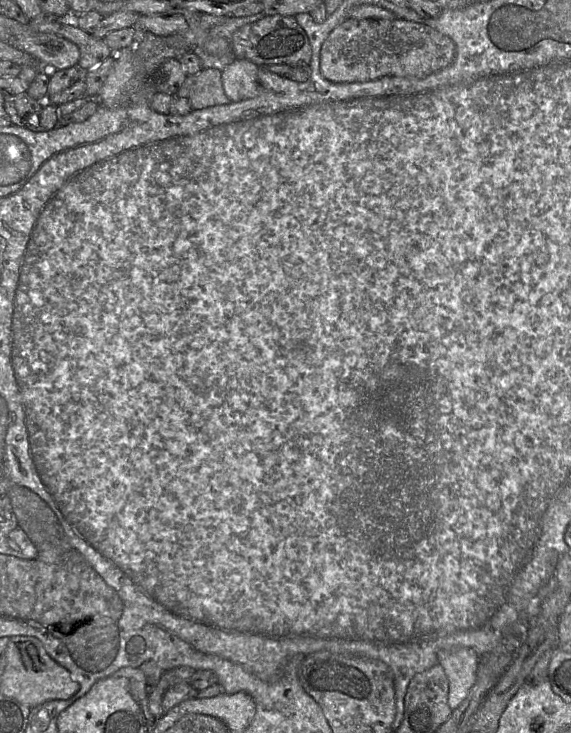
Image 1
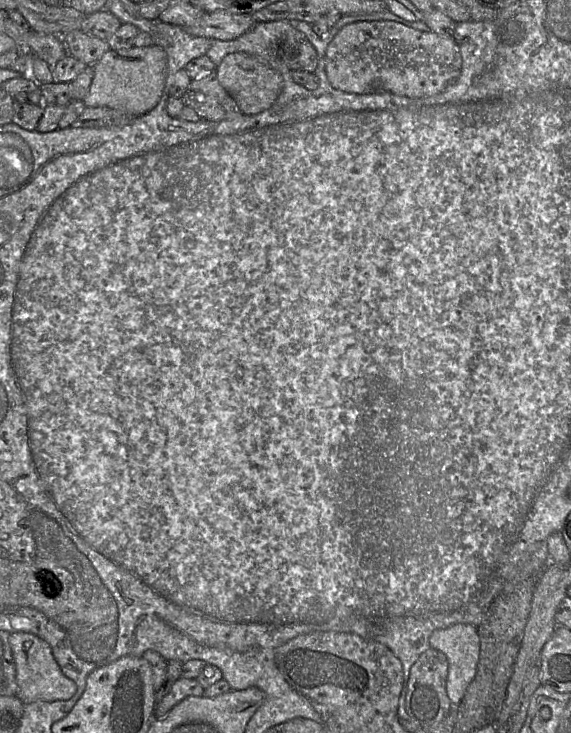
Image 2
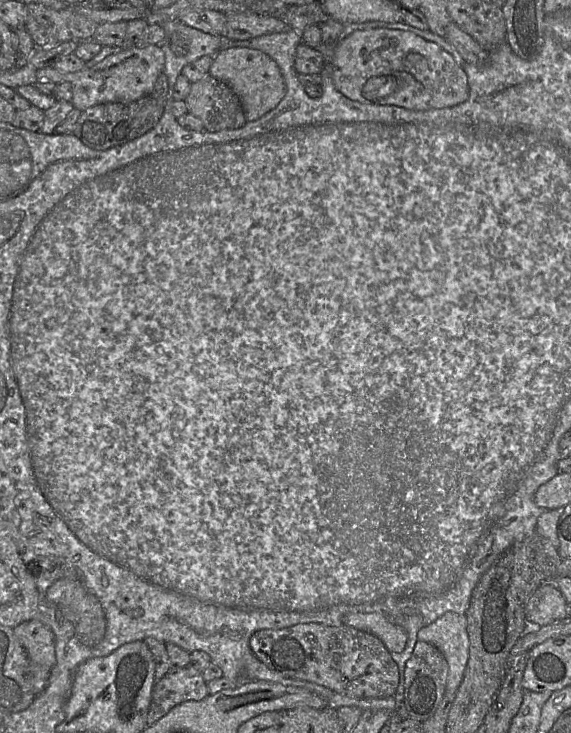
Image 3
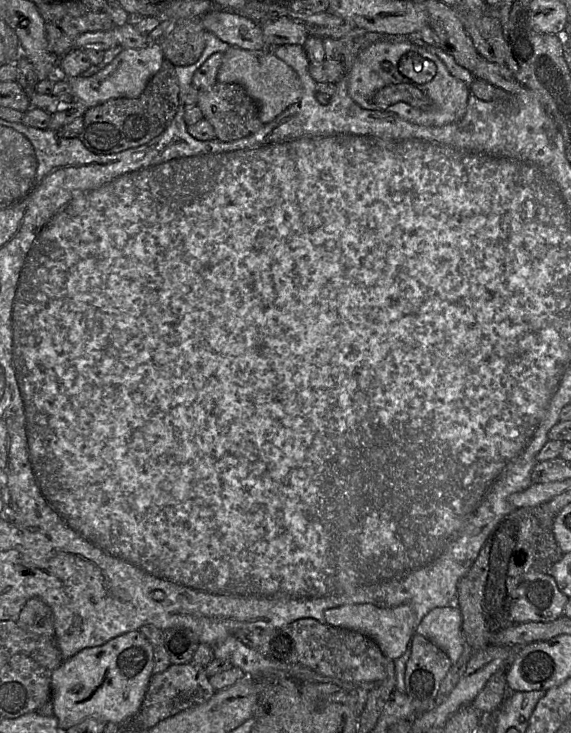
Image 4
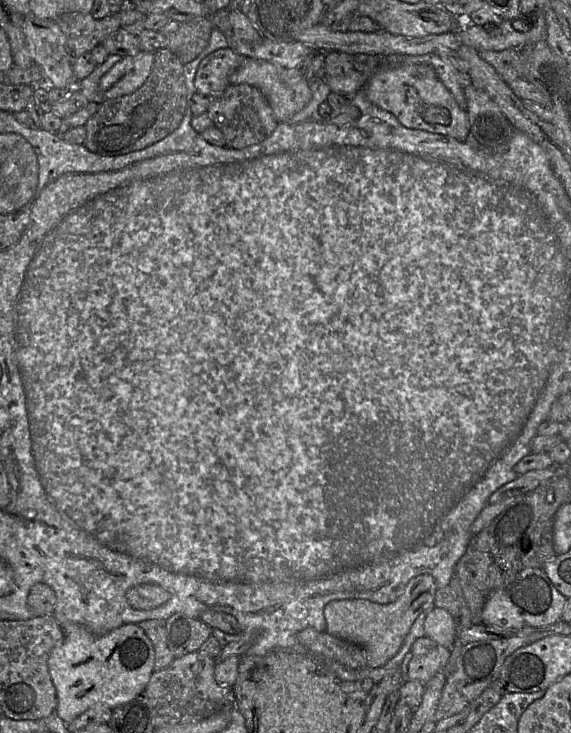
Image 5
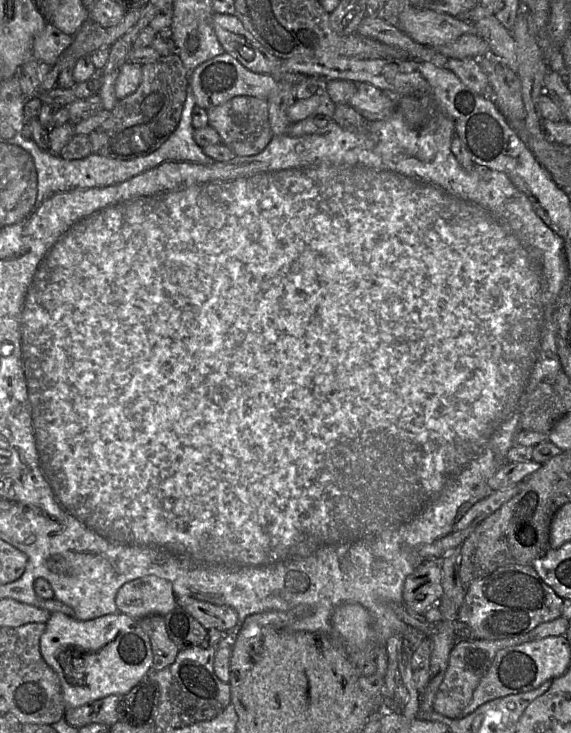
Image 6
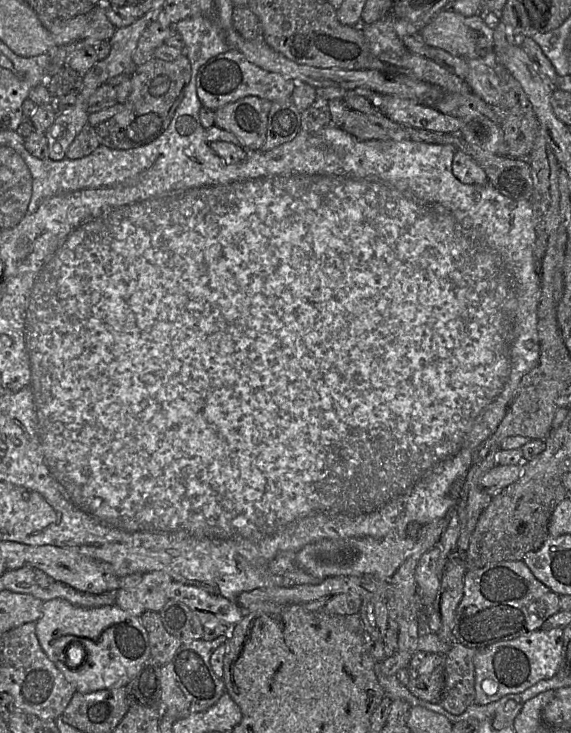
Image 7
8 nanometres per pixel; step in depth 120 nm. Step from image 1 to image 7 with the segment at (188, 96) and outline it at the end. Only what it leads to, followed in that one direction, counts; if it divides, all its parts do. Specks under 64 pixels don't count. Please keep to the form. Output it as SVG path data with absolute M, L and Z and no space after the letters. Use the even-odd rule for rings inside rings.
M246 96L215 111L215 126L231 132L247 151L259 150L266 139L272 102Z

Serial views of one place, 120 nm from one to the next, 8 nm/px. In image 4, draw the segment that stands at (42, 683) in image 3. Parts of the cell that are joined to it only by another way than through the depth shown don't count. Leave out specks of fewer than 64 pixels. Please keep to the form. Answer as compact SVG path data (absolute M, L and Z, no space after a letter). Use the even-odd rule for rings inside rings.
M40 598L26 602L16 623L27 632L55 637L52 609Z

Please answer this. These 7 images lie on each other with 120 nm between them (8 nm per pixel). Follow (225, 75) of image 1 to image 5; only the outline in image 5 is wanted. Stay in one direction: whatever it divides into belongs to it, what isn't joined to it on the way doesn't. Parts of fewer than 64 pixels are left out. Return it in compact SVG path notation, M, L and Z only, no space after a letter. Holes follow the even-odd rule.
M244 58L242 64L230 76L229 84L249 84L258 88L269 101L275 120L278 123L292 118L296 113L301 111L312 98L308 82L302 76L302 71L300 72L297 69L285 69L264 60Z

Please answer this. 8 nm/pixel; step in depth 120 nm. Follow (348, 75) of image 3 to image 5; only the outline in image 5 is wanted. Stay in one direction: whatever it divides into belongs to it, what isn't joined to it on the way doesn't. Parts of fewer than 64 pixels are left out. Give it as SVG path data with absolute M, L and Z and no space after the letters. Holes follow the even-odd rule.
M404 63L382 65L374 71L359 92L363 92L374 105L390 112L406 128L439 134L458 141L464 141L468 136L466 111L437 78L431 66Z

